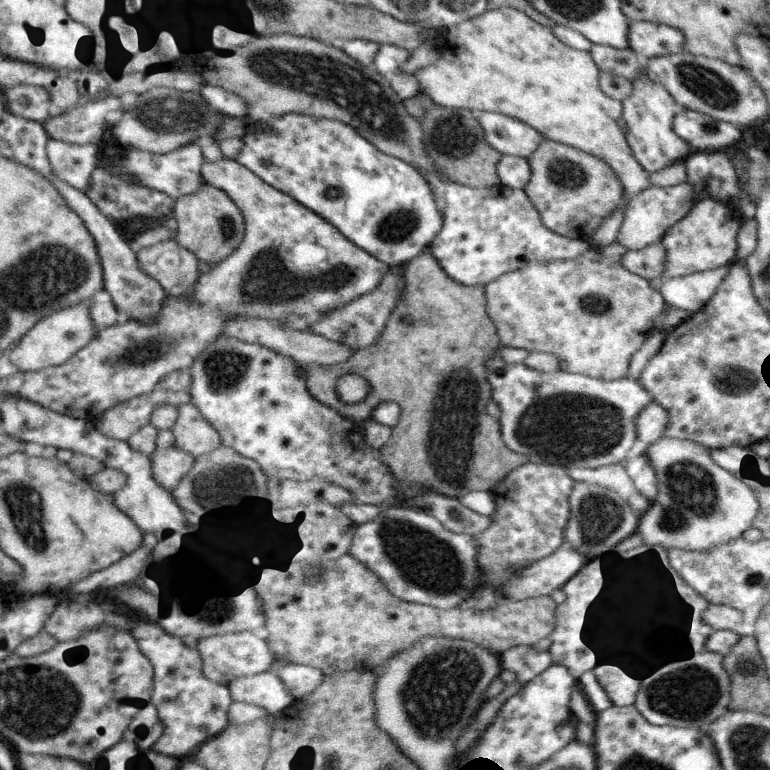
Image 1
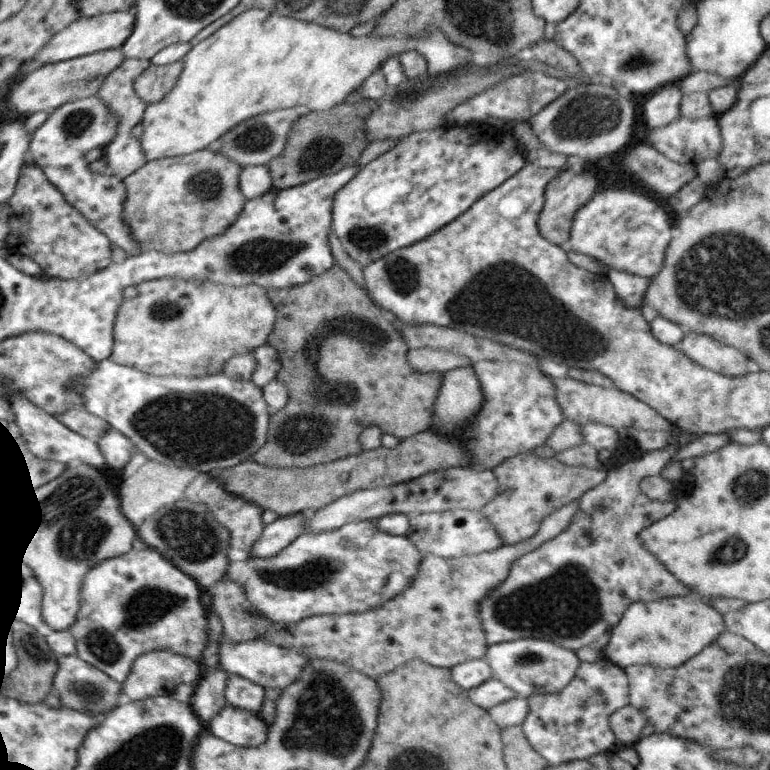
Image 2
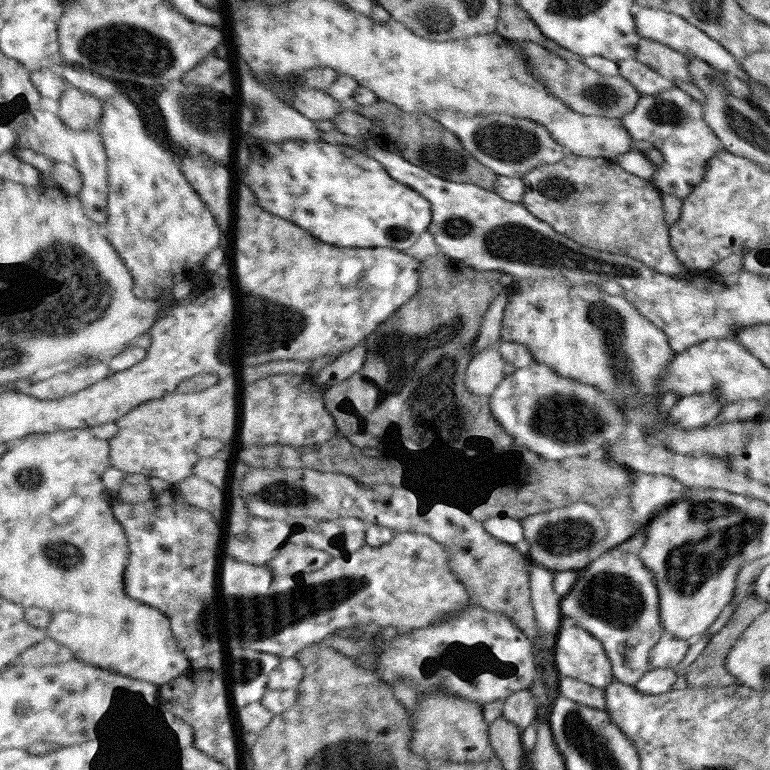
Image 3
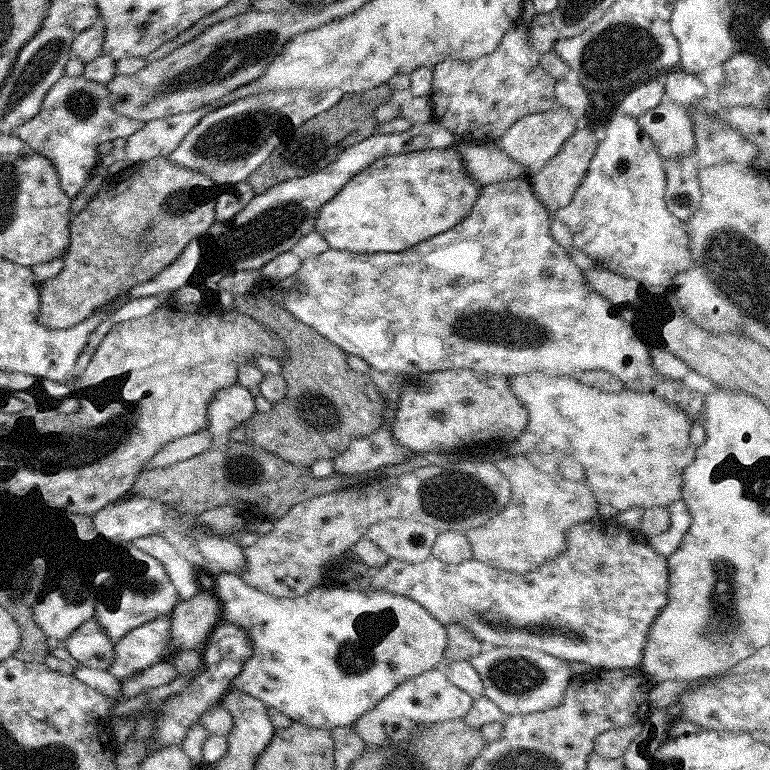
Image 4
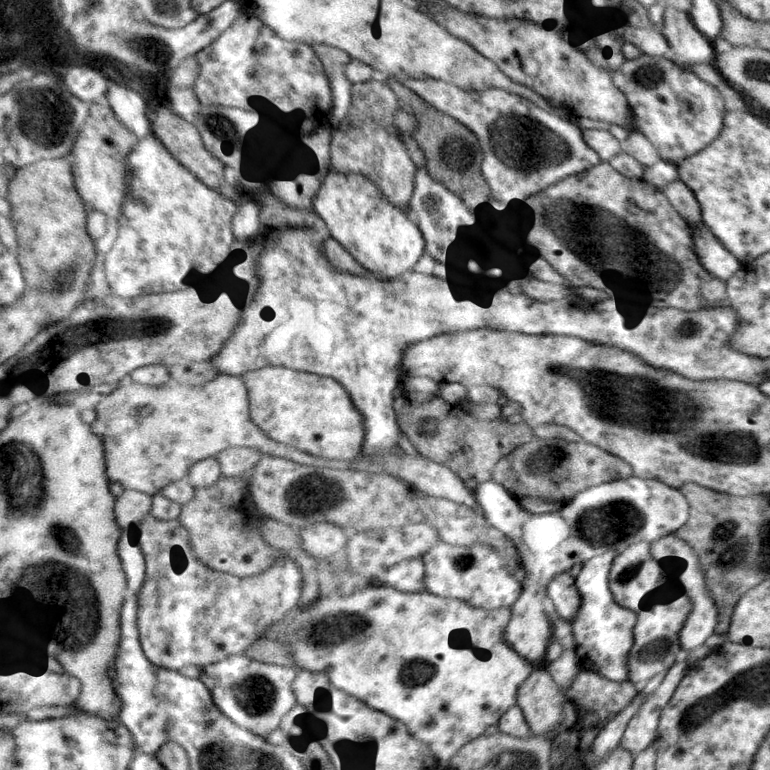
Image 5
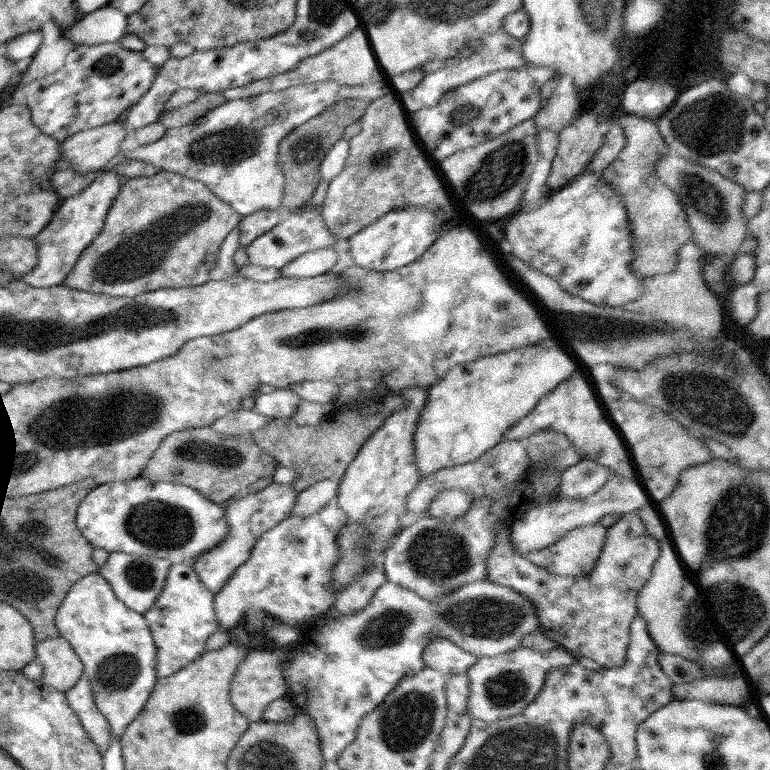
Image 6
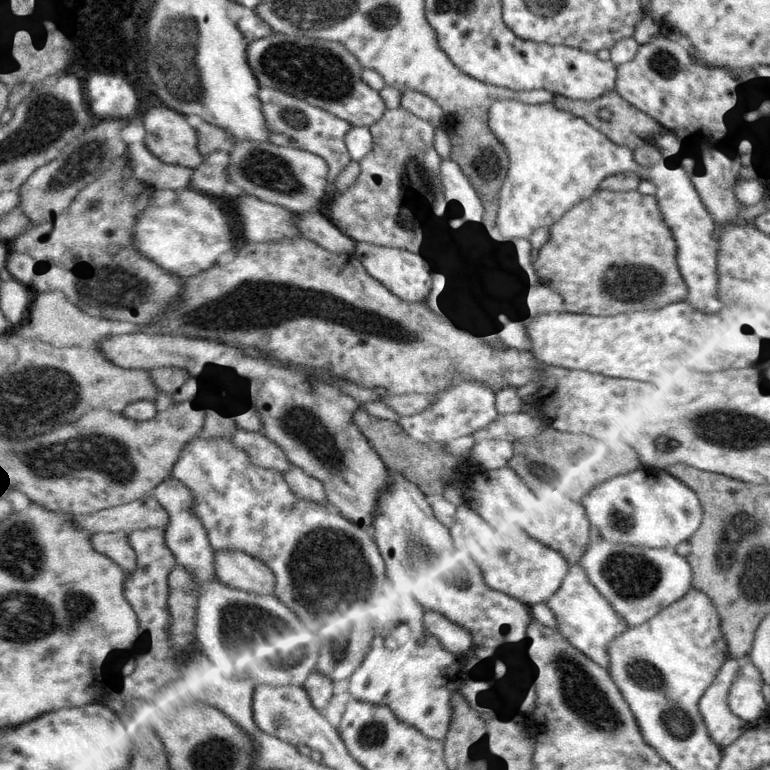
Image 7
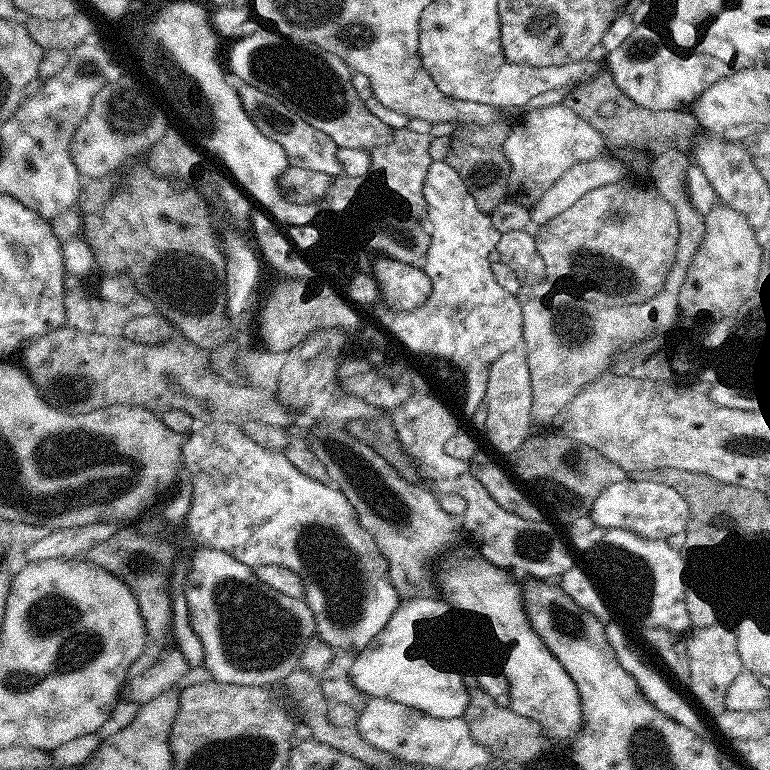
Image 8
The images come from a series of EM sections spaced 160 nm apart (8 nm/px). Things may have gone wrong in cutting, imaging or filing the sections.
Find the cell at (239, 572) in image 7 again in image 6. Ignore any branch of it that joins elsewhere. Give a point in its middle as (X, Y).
(540, 526)

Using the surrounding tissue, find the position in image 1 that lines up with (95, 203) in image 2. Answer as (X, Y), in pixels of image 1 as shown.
(674, 203)

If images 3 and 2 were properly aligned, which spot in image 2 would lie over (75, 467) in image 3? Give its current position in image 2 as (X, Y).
(707, 469)

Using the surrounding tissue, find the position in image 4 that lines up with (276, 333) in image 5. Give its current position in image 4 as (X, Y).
(509, 329)

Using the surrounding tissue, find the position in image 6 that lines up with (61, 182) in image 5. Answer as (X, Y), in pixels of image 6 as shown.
(698, 193)

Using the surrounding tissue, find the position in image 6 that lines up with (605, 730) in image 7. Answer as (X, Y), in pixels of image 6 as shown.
(181, 719)

